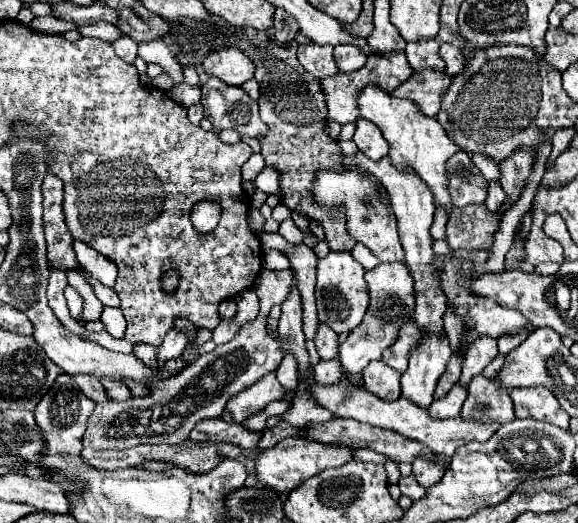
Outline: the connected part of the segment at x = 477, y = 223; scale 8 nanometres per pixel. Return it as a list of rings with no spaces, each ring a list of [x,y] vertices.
[[[484,204],[454,208],[448,216],[446,242],[452,250],[486,250],[492,252],[494,234],[500,230],[500,216],[486,212]]]

